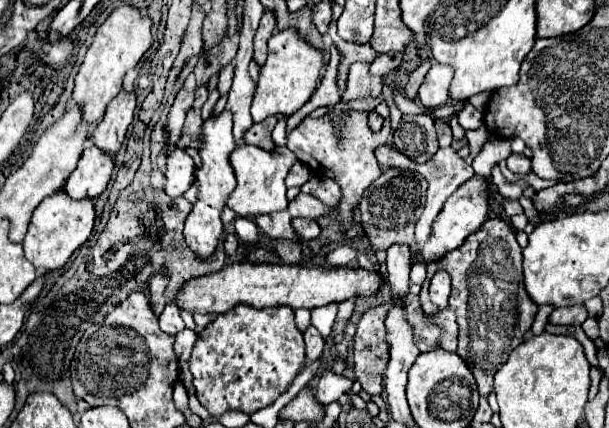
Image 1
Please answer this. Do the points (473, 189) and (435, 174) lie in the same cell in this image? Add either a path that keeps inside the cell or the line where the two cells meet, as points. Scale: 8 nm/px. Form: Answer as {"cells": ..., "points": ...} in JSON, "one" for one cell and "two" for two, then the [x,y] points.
{"cells":"two","points":[[418,253],[419,247],[425,244],[425,241],[427,241],[428,236],[431,234],[431,225],[439,211],[443,208],[445,201],[476,174]]}

